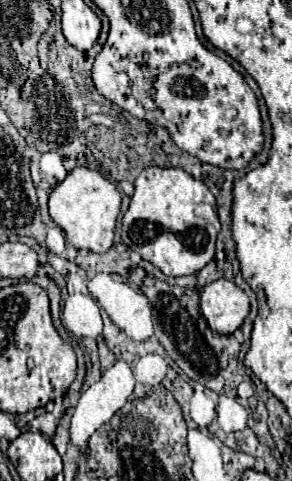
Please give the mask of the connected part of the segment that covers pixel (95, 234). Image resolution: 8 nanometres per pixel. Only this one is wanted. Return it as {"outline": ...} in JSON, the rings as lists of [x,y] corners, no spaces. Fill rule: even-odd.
{"outline":[[[76,167],[72,169],[64,181],[60,181],[50,193],[48,207],[52,221],[64,229],[66,241],[76,249],[88,249],[94,253],[104,253],[112,247],[114,225],[120,213],[120,191],[114,183],[110,183],[96,169]]]}

